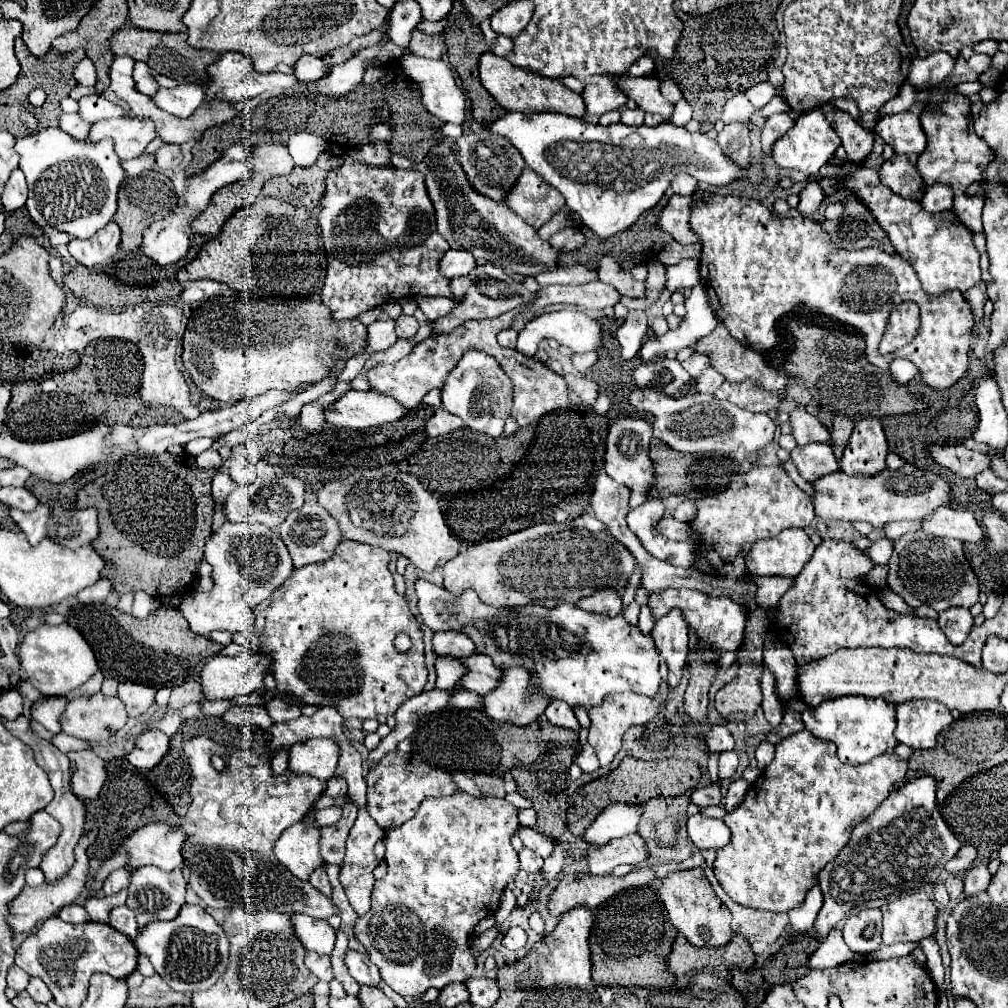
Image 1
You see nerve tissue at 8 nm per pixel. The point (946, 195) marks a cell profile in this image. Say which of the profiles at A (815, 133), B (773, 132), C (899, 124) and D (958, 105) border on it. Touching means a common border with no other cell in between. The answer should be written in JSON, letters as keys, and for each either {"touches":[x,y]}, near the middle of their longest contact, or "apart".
{"A":"apart","B":"apart","C":"apart","D":{"touches":[942,183]}}

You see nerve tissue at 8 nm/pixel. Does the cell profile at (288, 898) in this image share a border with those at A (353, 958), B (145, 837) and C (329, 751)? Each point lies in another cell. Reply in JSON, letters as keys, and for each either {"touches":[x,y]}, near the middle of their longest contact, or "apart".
{"A":"apart","B":{"touches":[184,845]},"C":{"touches":[306,775]}}

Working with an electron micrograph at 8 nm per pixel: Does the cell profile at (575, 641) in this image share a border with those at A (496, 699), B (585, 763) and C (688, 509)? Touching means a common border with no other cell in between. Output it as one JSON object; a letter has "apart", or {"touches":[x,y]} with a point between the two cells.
{"A":{"touches":[529,682]},"B":"apart","C":"apart"}

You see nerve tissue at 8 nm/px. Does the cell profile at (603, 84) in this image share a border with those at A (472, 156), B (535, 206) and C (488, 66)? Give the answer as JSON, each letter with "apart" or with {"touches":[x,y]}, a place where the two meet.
{"A":"apart","B":"apart","C":{"touches":[584,102]}}

